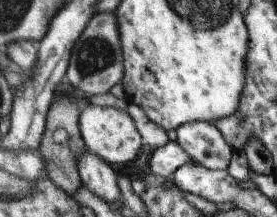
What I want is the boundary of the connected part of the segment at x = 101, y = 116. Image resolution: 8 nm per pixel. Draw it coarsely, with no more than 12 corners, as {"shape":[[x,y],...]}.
{"shape":[[87,104],[78,130],[85,151],[122,166],[141,153],[124,110]]}

